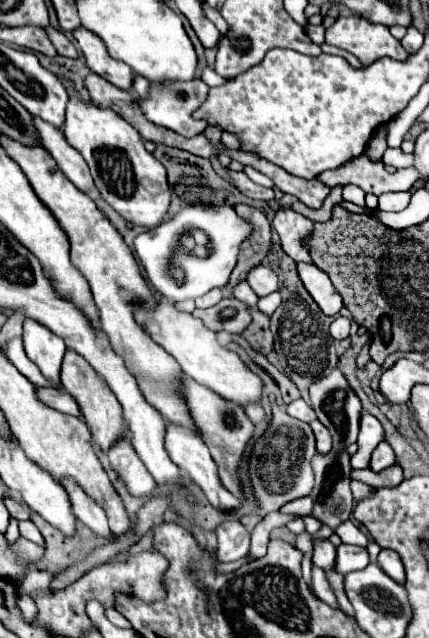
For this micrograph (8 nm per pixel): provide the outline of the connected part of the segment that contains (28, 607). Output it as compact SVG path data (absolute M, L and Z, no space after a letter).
M20 596L20 598L18 598L18 606L20 606L24 618L26 618L28 622L32 622L34 616L36 616L36 606L34 606L34 602L32 602L28 596Z

